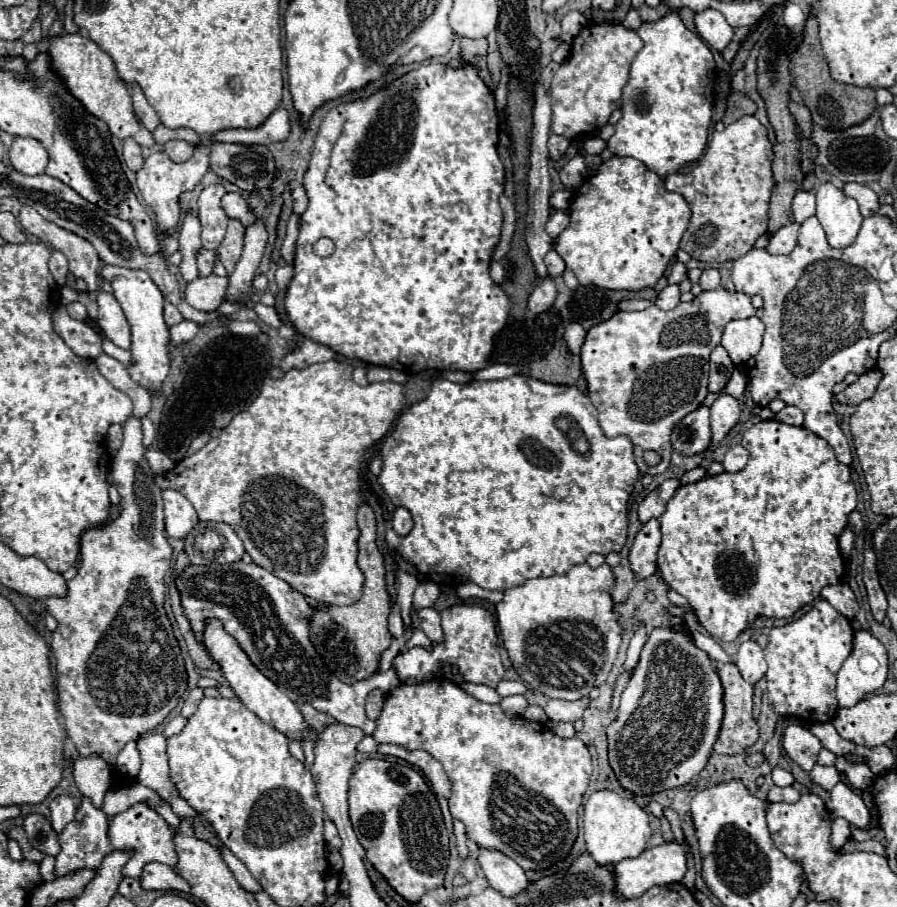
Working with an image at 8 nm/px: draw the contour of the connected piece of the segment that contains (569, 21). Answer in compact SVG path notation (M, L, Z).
M568 12L562 18L562 34L560 34L560 40L562 42L572 42L584 26L586 26L586 18L584 18L582 12Z

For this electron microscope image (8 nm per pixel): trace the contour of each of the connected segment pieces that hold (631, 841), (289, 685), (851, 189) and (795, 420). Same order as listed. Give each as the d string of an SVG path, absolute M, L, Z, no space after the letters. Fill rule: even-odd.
M600 790L590 794L584 804L586 850L598 864L618 864L626 858L640 856L650 840L650 834L648 814L630 798L624 798L612 790Z
M234 562L224 566L188 566L182 576L176 578L176 586L182 594L182 606L198 642L202 642L206 618L222 620L226 632L238 640L238 644L258 666L258 670L274 684L278 684L278 688L282 688L282 692L292 702L312 704L316 710L332 714L342 724L358 726L366 734L374 732L374 720L370 720L364 710L366 696L374 688L392 690L400 684L400 680L390 668L388 672L376 672L376 682L340 682L326 668L324 660L314 652L314 646L310 644L308 620L312 608L306 604L304 596L292 590L284 580L276 578L272 572L256 564Z
M846 184L844 186L844 194L854 198L860 206L860 214L866 218L866 216L872 216L878 212L880 208L880 202L878 202L878 196L874 190L870 190L866 184Z
M786 406L784 410L780 410L780 412L776 414L776 420L784 422L784 424L790 424L790 426L802 426L804 414L802 414L796 406Z

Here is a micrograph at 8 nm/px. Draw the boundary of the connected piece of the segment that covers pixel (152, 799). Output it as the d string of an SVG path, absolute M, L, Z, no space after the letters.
M130 780L130 782L122 782L118 786L114 786L112 790L106 792L104 796L104 806L102 810L108 814L108 816L114 816L114 814L120 814L120 812L126 812L130 806L134 804L148 804L152 810L156 810L172 828L178 828L180 820L178 816L172 812L170 804L164 802L152 788L140 784L138 780Z

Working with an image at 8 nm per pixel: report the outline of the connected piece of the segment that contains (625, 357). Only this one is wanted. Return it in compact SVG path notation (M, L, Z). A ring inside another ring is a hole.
M716 288L698 294L692 302L680 302L676 308L664 312L660 308L646 308L644 312L616 312L610 320L596 324L588 330L586 342L582 346L582 372L588 382L588 396L598 410L600 428L606 436L628 436L634 444L636 464L642 474L662 474L670 464L670 434L678 420L694 412L708 394L708 358L710 352L720 344L724 326L736 318L750 318L756 314L752 298L742 292L730 292L726 288ZM654 450L662 456L658 466L648 466L644 462L644 452Z

